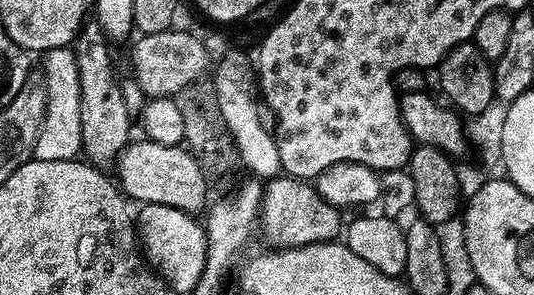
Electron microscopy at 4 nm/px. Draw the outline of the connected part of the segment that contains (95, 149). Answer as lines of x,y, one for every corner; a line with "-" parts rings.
95,21
83,24
72,45
80,79
82,153
91,164
98,167
111,166
131,140
129,129
132,118
126,111
121,84
112,71
108,46
109,40

